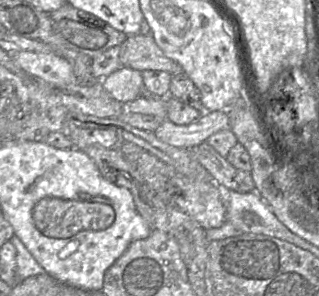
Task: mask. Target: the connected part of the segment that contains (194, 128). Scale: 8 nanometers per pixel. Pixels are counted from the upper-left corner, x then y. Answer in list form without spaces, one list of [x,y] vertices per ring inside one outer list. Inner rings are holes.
[[[227,111],[203,112],[188,125],[176,125],[166,119],[155,131],[155,136],[164,143],[183,149],[191,149],[218,131],[229,129]]]

